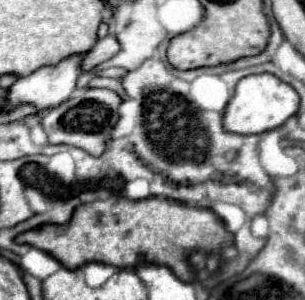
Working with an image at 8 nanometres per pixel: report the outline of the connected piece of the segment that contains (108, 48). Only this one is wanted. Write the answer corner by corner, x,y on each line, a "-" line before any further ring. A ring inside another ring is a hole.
115,36
101,38
101,40
93,46
93,50
83,58
81,70
83,70
83,72
91,72
91,70
97,68
99,64
111,60
111,58
119,52
119,48
121,48
121,44
119,44
119,40
117,40

